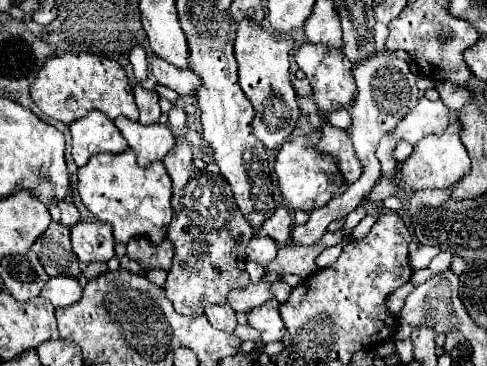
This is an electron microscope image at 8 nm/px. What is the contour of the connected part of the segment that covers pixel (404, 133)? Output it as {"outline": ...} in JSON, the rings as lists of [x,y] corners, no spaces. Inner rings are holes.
{"outline":[[[421,98],[417,106],[399,120],[399,124],[389,132],[389,136],[399,142],[405,140],[409,144],[415,144],[431,132],[443,132],[443,128],[447,128],[449,124],[449,118],[449,110],[441,100],[431,102],[429,98]]]}

